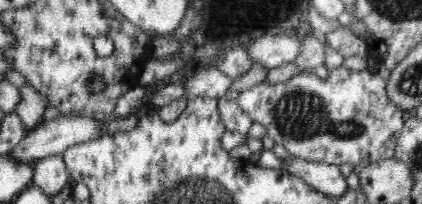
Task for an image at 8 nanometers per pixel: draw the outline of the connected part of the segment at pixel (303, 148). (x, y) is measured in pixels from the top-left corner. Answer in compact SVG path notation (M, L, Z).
M343 65L329 71L330 75L325 80L315 73L301 72L282 83L263 82L239 92L235 100L253 122L262 124L268 136L277 144L283 144L293 157L308 162L330 163L336 166L349 163L361 167L367 167L381 159L393 159L397 136L404 124L404 109L389 98L386 80L377 72L372 74L364 70L353 73Z

